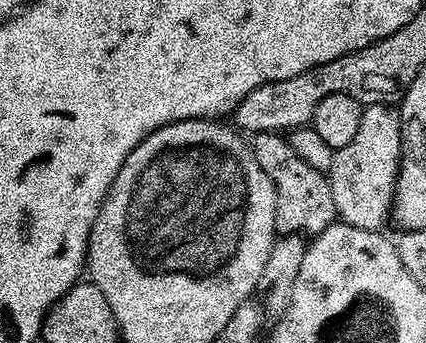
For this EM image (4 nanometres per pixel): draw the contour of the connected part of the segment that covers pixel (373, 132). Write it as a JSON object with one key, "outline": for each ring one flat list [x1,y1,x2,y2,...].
{"outline":[[377,103,365,105,362,109,362,117,360,118,360,126,356,129,356,134,352,137,352,142,348,142,348,146,337,149,334,153,334,161,328,173,330,181,330,189,332,190,332,202,336,202,336,210,338,211,337,219,344,224,352,226,360,226,361,228,381,229,385,220,389,221,392,216,394,206,394,187,398,181,398,168,402,164,402,118,397,107,391,106,389,103]]}

